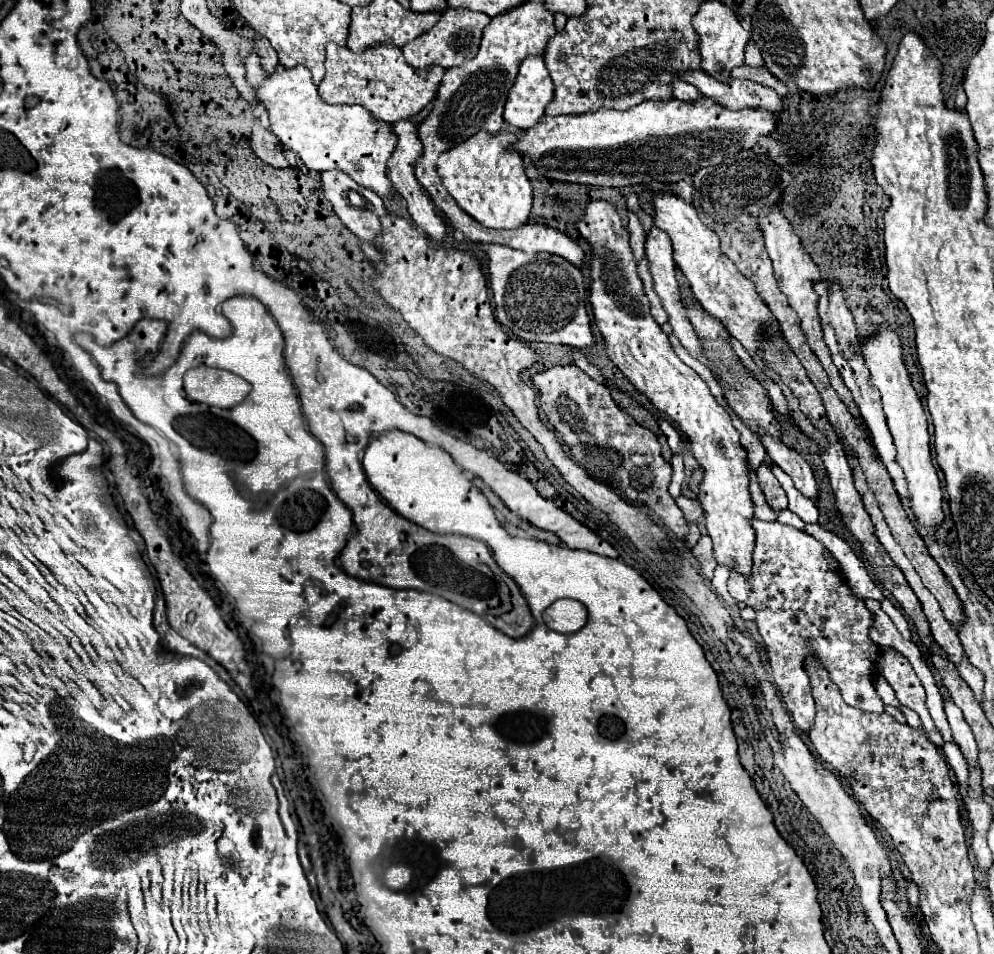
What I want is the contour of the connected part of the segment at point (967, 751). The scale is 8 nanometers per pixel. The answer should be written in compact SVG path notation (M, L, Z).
M944 699L944 711L946 711L948 723L950 723L952 735L954 735L956 743L960 745L964 757L968 757L974 765L978 765L978 747L976 747L976 741L974 741L974 735L972 735L968 723L964 721L962 711L950 699Z

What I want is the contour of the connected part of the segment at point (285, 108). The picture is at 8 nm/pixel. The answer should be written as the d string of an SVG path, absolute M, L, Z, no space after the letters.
M252 53L246 59L246 77L248 77L248 83L258 87L258 101L264 103L266 109L268 109L268 115L270 115L270 121L272 121L272 127L270 127L272 133L280 139L284 149L294 151L310 171L340 169L346 175L350 175L358 185L374 189L380 197L396 195L394 187L390 185L390 181L386 177L386 161L390 159L392 149L396 147L396 135L390 131L388 123L376 121L372 117L372 113L368 113L368 109L364 109L360 105L348 107L348 105L330 105L330 103L326 103L318 95L316 85L312 83L310 71L302 65L294 67L294 69L276 71L274 75L266 75L264 69L260 67L260 57L256 53Z

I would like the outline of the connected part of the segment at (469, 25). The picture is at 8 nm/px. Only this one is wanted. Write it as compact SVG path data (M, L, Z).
M446 9L442 13L436 27L432 27L428 33L416 37L416 41L410 41L402 47L402 53L408 61L408 65L416 69L426 69L432 65L438 65L442 69L462 65L466 59L472 59L478 53L478 45L482 39L482 29L490 23L486 13L470 11L470 9Z

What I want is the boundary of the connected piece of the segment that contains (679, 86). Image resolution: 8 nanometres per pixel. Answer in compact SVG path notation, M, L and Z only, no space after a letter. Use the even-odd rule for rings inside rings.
M676 81L676 85L672 85L672 95L676 99L682 99L682 101L696 101L700 97L700 91L690 83Z

